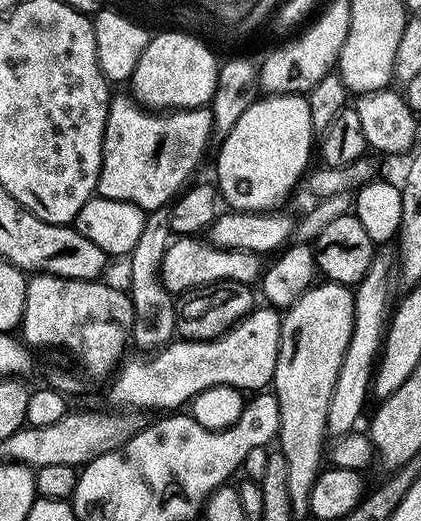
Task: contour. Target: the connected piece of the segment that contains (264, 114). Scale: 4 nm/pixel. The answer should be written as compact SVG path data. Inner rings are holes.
M279 93L276 95L261 95L256 101L251 103L251 107L247 107L247 111L243 111L239 123L235 123L235 127L231 127L231 131L220 142L221 150L217 153L217 181L216 188L219 190L220 196L223 198L230 210L240 211L243 213L268 213L276 210L289 197L289 192L293 188L302 184L303 178L306 176L307 170L310 168L309 156L315 153L315 134L313 124L311 123L311 111L309 110L309 102L304 96L295 93Z

